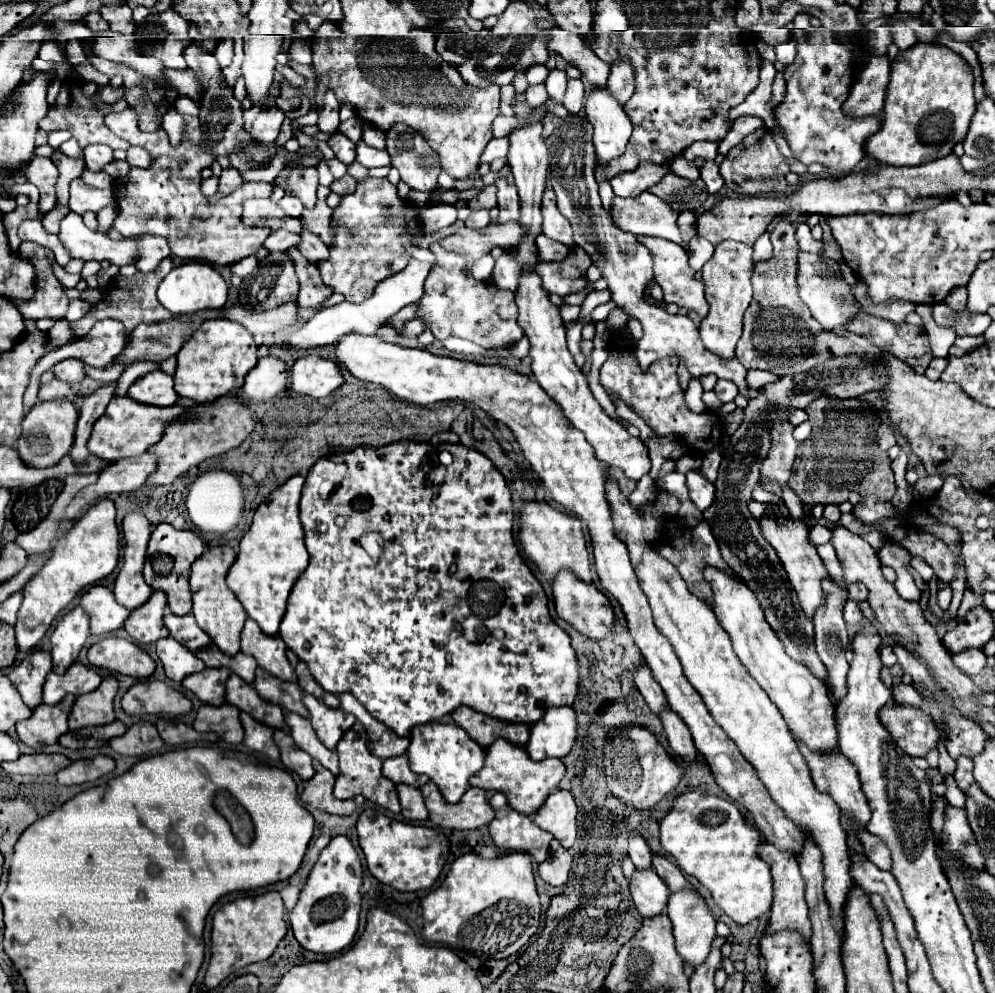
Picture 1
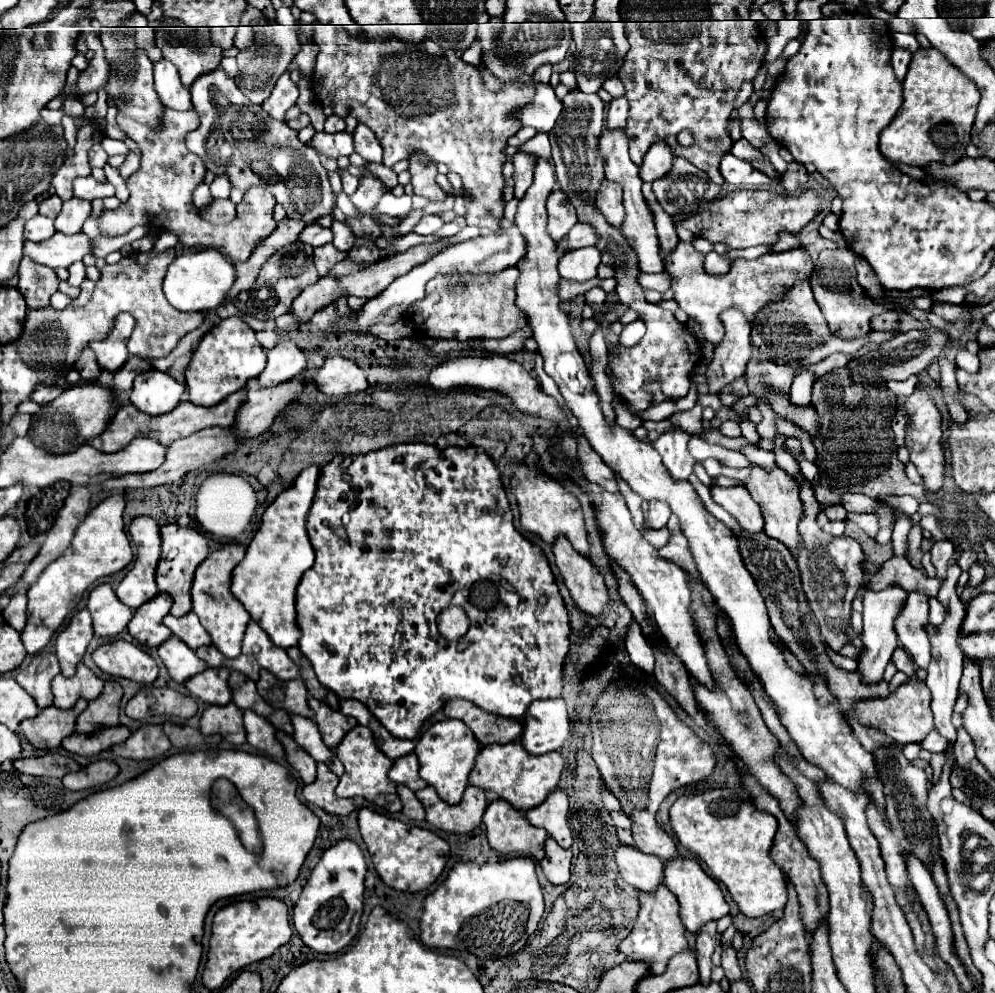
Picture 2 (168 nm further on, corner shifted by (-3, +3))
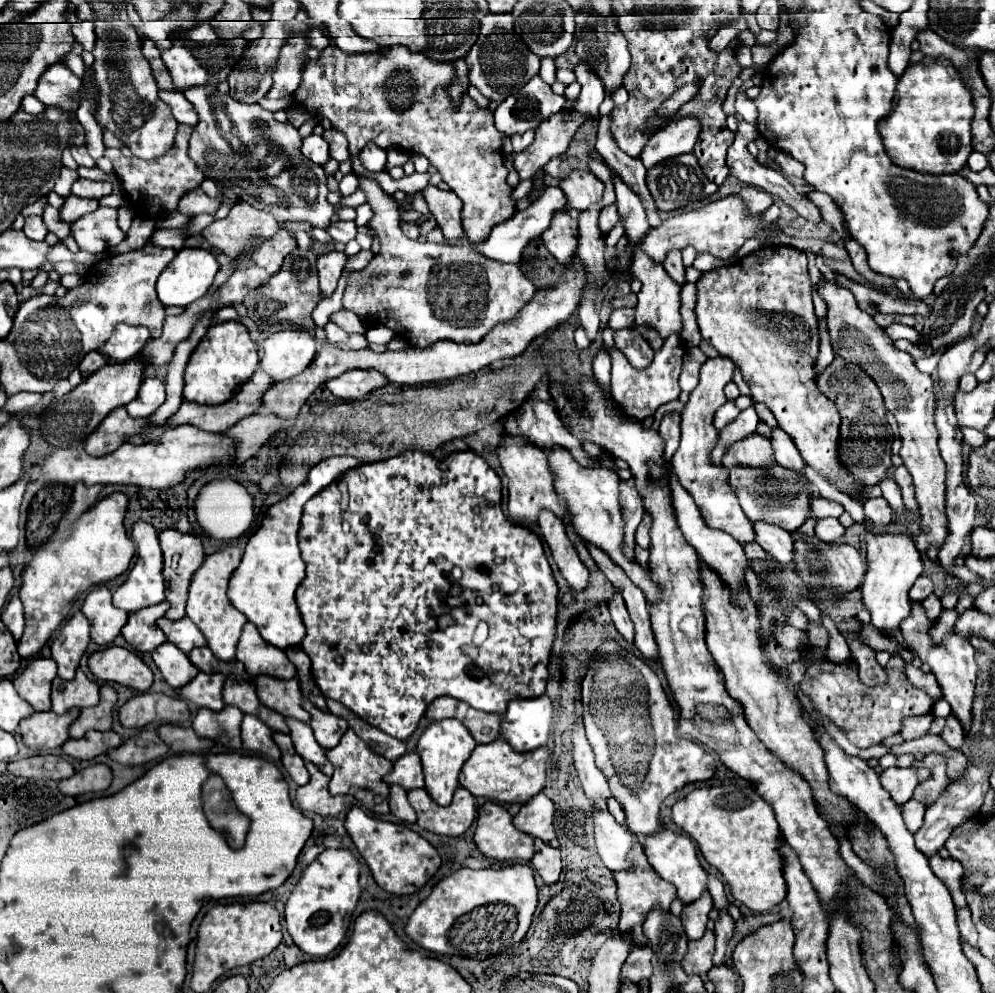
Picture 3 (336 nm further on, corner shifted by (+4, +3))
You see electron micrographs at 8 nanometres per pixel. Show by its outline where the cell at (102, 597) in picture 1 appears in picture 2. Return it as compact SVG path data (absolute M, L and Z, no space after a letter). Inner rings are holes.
M111 584L95 586L89 594L87 608L91 612L93 630L97 636L117 636L133 618L133 610L119 602Z

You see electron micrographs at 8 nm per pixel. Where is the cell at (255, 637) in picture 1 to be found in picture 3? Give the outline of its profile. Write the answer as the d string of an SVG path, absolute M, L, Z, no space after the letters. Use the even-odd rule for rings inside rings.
M250 622L242 630L236 658L246 666L250 676L268 674L282 680L296 676L296 666L288 660L288 656L280 648L268 644Z

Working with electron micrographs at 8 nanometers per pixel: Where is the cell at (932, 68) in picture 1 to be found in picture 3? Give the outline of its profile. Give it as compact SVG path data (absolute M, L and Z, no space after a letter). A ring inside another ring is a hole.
M938 58L934 62L920 62L910 64L906 72L898 80L896 96L892 112L880 122L880 136L886 154L894 164L904 168L914 168L918 172L930 172L930 174L954 174L962 170L968 162L968 156L972 154L972 132L970 132L970 116L974 114L972 96L966 84L962 82L958 70L950 64L946 58Z

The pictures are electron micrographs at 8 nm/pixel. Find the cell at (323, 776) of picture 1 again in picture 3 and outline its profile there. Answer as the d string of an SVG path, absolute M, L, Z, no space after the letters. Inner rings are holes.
M306 762L310 782L306 786L298 786L296 802L302 812L316 812L322 816L336 816L344 810L344 796L332 796L328 792L330 778L322 774L314 764Z

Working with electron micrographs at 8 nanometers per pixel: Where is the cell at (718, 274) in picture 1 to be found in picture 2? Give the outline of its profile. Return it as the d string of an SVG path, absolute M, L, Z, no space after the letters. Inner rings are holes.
M727 308L721 312L721 324L725 328L723 340L715 346L715 356L707 368L709 392L717 394L725 384L745 374L745 364L753 356L749 342L751 324L739 308Z

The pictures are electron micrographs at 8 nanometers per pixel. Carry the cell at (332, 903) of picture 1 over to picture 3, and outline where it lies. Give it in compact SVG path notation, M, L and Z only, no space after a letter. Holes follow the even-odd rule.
M324 850L302 874L298 884L294 886L286 910L284 920L288 934L294 944L314 958L328 958L344 940L352 912L358 904L358 862L350 850Z

